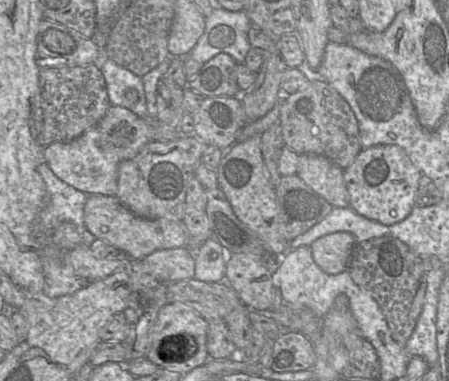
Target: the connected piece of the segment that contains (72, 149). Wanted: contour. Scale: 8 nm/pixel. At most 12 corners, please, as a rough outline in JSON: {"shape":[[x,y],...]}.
{"shape":[[110,106],[44,162],[87,195],[116,196],[119,164],[148,142],[144,119]]}

